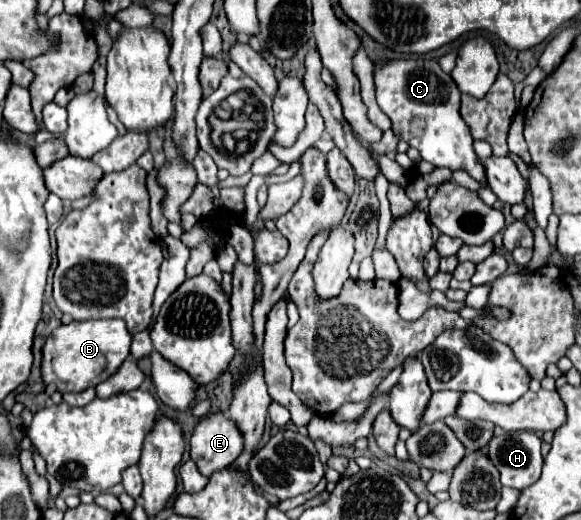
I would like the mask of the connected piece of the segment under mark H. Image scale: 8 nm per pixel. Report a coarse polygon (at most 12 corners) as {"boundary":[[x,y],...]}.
{"boundary":[[497,432],[487,448],[501,484],[523,490],[541,476],[535,432]]}

